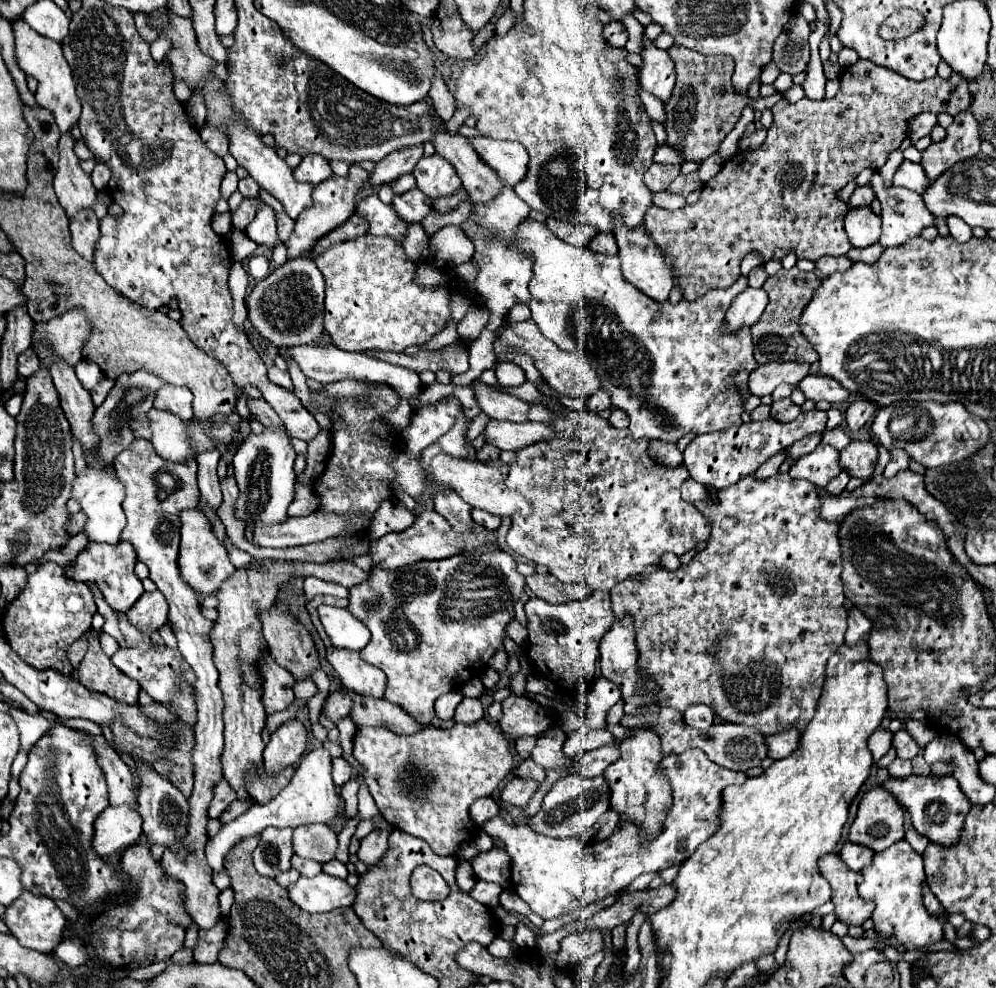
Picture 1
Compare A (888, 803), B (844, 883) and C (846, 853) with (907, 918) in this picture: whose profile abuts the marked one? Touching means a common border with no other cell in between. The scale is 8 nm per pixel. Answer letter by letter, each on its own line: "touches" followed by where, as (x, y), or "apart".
A: touches (889, 846)
B: touches (863, 896)
C: touches (868, 863)

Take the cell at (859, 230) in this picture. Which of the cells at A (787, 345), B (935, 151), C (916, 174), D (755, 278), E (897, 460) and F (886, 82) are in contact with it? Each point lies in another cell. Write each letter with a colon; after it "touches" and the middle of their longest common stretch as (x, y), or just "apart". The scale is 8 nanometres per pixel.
A: apart
B: apart
C: apart
D: apart
E: apart
F: touches (845, 230)

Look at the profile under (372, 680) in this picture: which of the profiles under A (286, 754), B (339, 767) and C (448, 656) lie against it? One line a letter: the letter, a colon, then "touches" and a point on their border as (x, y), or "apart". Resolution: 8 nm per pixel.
A: apart
B: apart
C: touches (378, 668)

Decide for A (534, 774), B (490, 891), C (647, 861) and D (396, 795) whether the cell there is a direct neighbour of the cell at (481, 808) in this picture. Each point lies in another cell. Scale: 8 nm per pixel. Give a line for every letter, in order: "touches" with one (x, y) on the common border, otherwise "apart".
A: apart
B: apart
C: touches (490, 818)
D: touches (470, 806)

